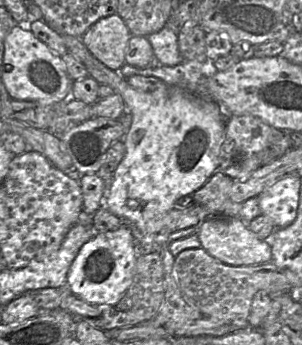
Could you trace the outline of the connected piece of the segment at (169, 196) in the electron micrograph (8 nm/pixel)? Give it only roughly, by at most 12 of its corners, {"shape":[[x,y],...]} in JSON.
{"shape":[[60,35],[120,94],[131,125],[106,209],[157,234],[218,170],[212,98],[134,89],[81,37]]}

